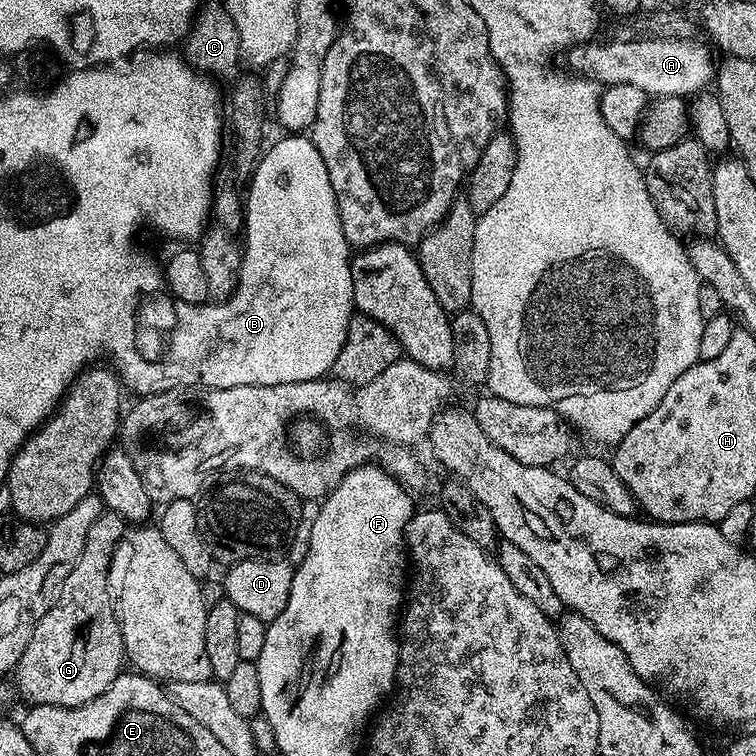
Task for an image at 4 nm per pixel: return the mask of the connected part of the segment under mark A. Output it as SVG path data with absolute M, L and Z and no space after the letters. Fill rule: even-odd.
M609 39L609 44L588 42L571 49L572 64L577 73L587 74L601 85L629 84L638 86L649 98L680 96L691 98L713 83L718 67L712 61L713 49L699 39L682 41L620 41Z

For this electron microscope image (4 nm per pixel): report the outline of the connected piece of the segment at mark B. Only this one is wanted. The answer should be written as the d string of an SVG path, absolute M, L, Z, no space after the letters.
M285 136L288 137L265 151L248 180L245 236L239 282L234 292L227 300L207 304L182 303L166 292L158 298L161 310L168 312L168 320L160 324L158 344L168 344L171 350L174 341L182 337L183 351L198 354L204 367L194 370L190 376L175 376L170 382L172 388L229 388L227 384L216 384L216 380L248 380L250 385L264 386L319 380L331 371L334 359L341 353L355 309L352 248L341 228L337 200L322 156L309 137Z

